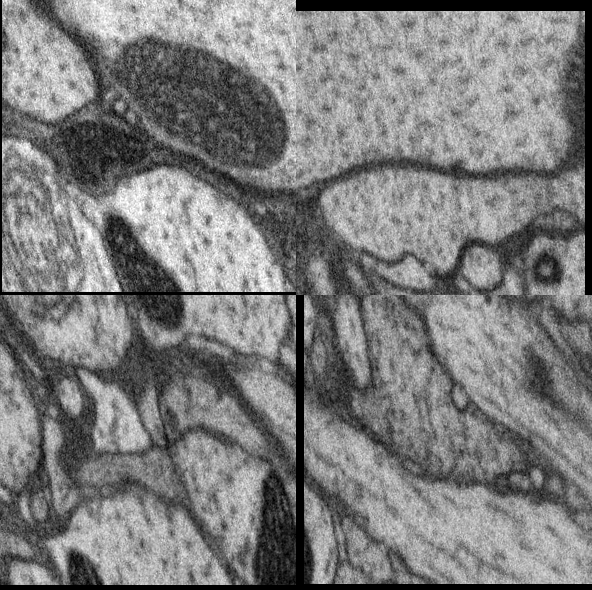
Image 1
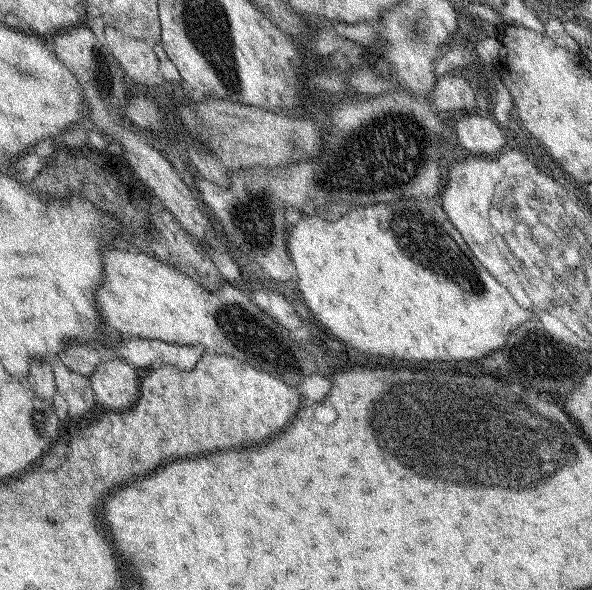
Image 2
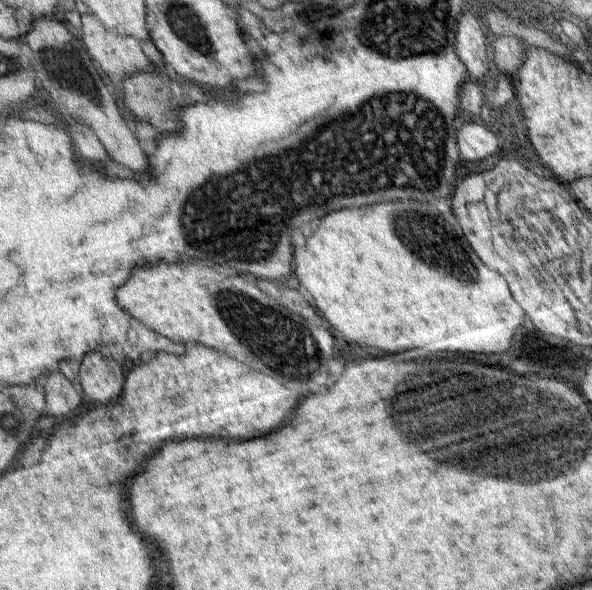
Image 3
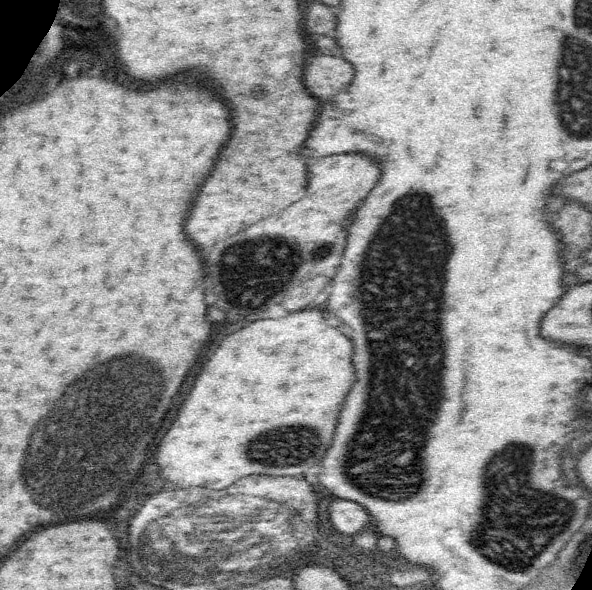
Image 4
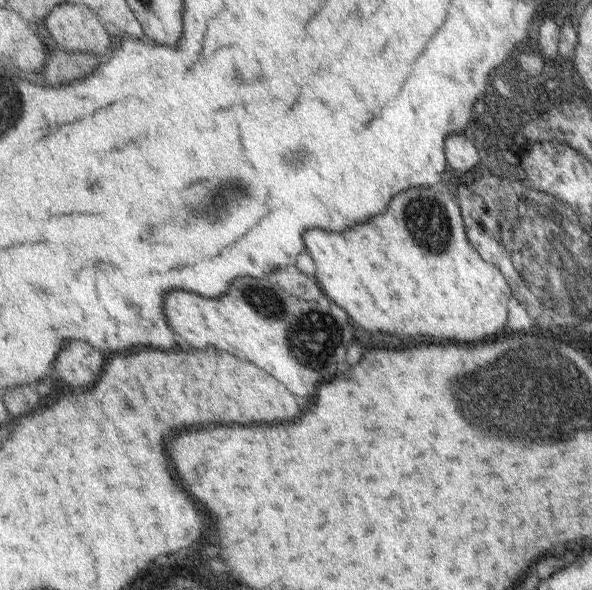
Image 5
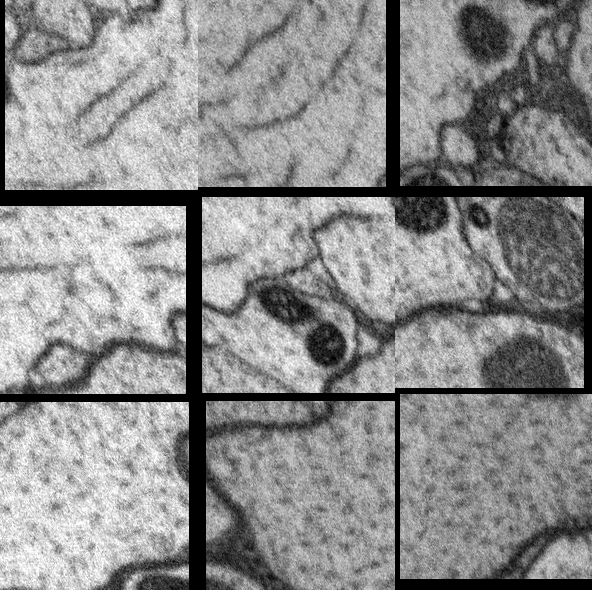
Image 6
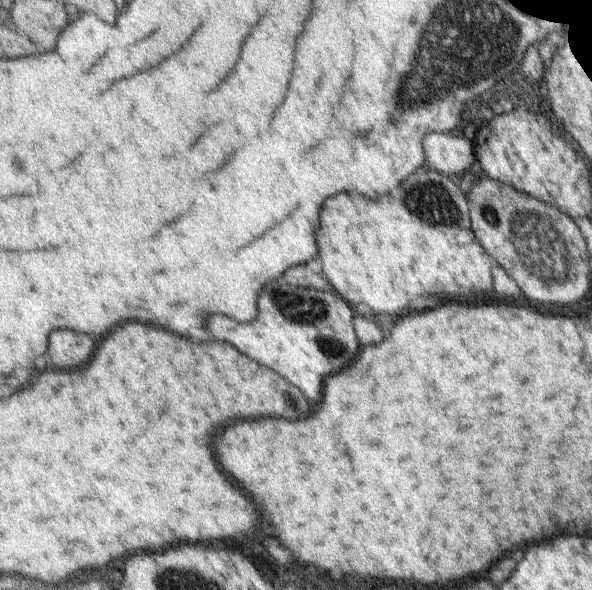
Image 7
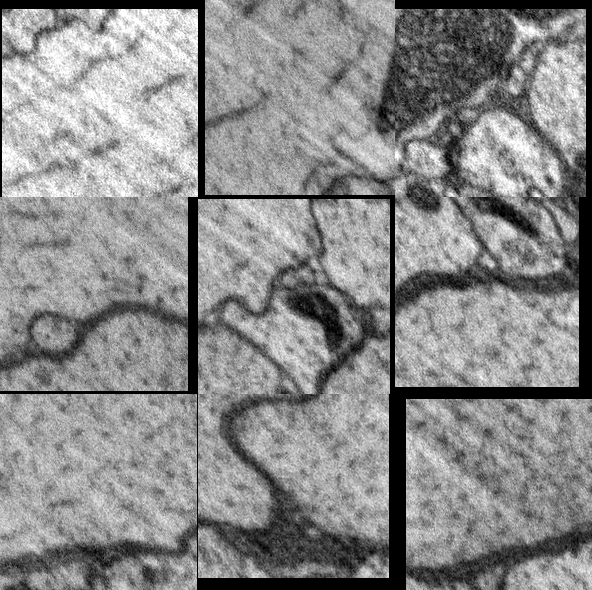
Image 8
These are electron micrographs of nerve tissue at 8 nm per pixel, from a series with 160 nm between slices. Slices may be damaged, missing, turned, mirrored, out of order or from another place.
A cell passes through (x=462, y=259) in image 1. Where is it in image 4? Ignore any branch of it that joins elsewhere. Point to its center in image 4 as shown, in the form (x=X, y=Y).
(x=325, y=77)

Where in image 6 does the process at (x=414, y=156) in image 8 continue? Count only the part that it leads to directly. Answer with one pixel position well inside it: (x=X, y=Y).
(x=461, y=149)

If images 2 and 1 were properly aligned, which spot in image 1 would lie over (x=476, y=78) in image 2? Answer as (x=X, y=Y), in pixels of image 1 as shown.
(x=55, y=438)

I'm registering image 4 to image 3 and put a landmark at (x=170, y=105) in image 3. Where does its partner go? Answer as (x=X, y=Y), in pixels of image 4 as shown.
(x=523, y=270)

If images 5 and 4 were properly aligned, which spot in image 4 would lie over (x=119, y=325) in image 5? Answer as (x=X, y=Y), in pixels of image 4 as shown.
(x=351, y=124)

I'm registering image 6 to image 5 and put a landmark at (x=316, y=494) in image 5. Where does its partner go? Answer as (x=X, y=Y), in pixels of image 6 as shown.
(x=324, y=501)

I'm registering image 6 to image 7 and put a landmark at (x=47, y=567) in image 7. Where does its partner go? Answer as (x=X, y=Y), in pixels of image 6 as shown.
(x=38, y=575)

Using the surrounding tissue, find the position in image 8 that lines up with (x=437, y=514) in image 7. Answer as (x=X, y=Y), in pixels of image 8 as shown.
(x=448, y=520)

